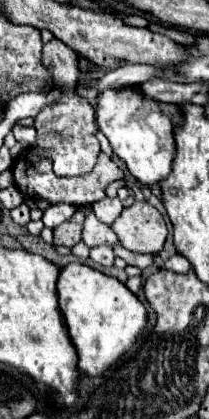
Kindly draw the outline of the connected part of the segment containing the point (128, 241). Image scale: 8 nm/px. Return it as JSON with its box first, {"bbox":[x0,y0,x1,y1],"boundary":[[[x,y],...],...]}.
{"bbox":[112,200,168,254],"boundary":[[[146,200],[124,208],[112,230],[124,248],[142,254],[158,254],[168,234],[164,216]]]}

